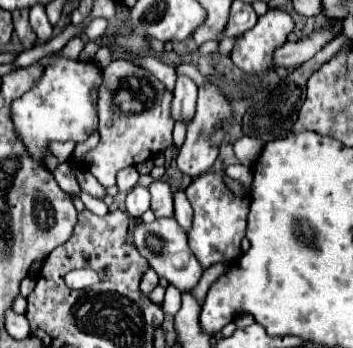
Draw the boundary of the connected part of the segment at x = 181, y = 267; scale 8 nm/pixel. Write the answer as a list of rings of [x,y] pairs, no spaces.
[[[161,217],[161,219],[155,219],[151,223],[139,223],[139,225],[135,225],[131,229],[131,235],[133,235],[133,243],[135,243],[137,251],[147,259],[147,263],[155,269],[155,273],[159,277],[165,277],[179,291],[193,289],[199,283],[203,267],[193,257],[191,249],[187,245],[187,235],[185,235],[185,231],[179,227],[179,223],[175,219]]]

